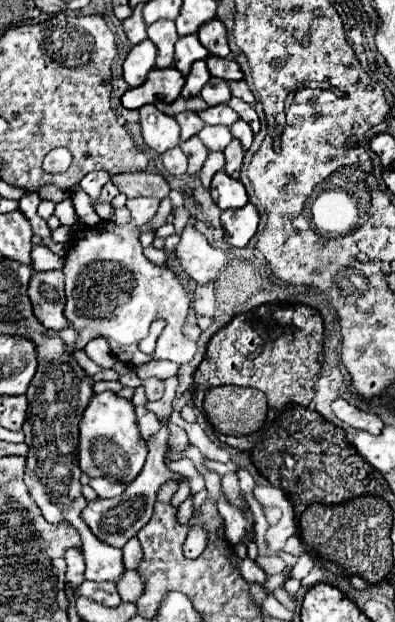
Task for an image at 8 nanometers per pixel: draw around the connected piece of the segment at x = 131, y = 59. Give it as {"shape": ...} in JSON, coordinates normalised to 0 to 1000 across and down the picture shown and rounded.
{"shape":[[[377,63],[347,69],[327,82],[311,101],[311,124],[327,133],[327,140],[362,137],[362,130],[372,127],[372,117],[392,108],[392,88],[397,88],[392,72]]]}

